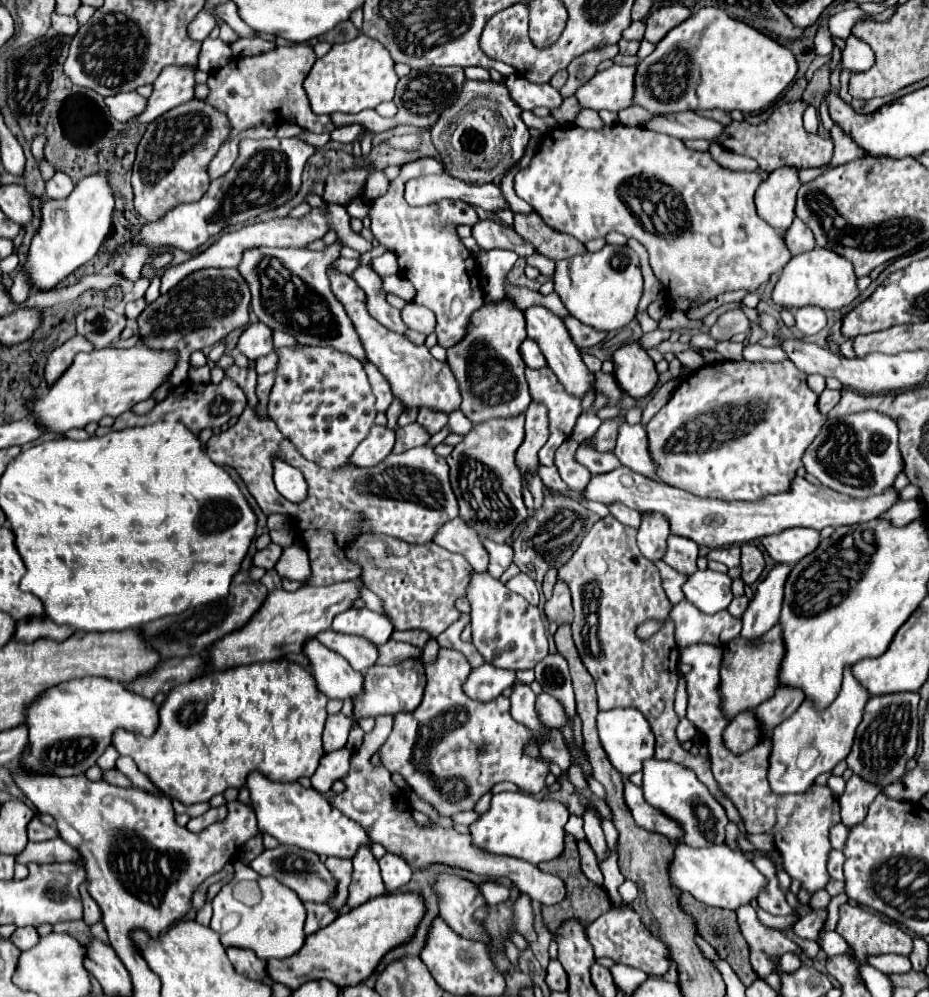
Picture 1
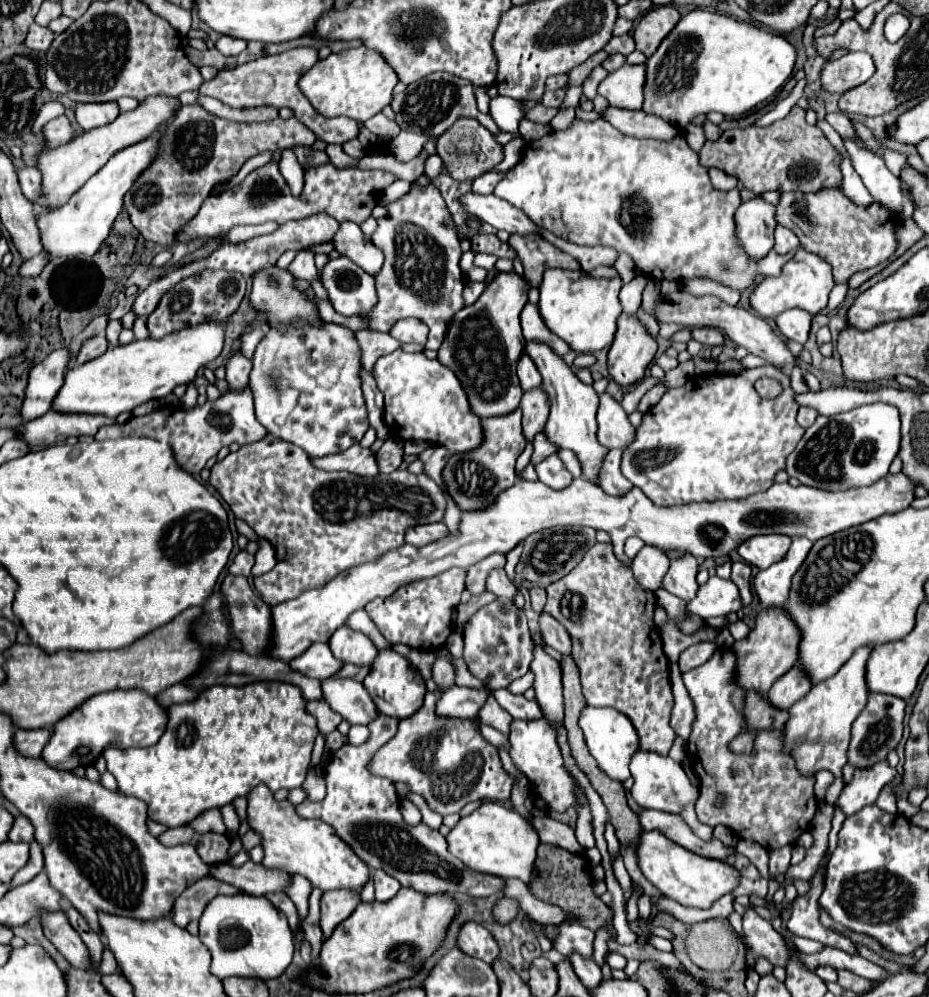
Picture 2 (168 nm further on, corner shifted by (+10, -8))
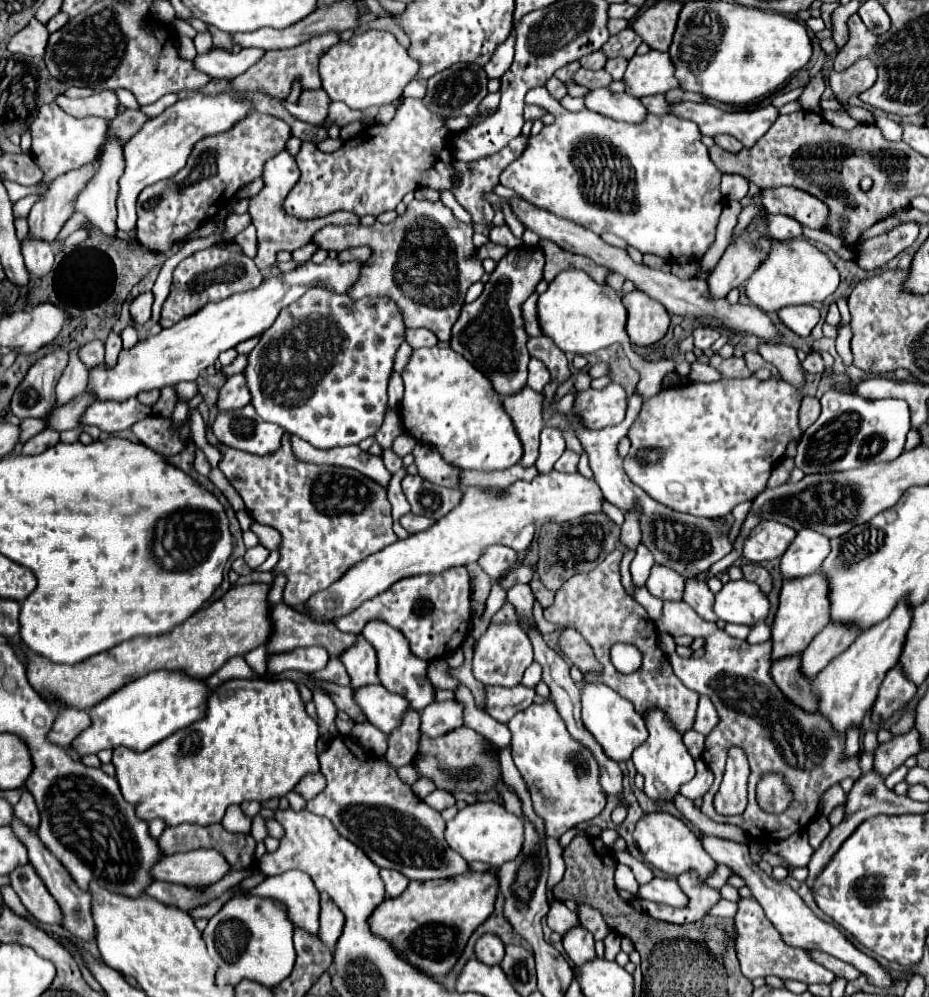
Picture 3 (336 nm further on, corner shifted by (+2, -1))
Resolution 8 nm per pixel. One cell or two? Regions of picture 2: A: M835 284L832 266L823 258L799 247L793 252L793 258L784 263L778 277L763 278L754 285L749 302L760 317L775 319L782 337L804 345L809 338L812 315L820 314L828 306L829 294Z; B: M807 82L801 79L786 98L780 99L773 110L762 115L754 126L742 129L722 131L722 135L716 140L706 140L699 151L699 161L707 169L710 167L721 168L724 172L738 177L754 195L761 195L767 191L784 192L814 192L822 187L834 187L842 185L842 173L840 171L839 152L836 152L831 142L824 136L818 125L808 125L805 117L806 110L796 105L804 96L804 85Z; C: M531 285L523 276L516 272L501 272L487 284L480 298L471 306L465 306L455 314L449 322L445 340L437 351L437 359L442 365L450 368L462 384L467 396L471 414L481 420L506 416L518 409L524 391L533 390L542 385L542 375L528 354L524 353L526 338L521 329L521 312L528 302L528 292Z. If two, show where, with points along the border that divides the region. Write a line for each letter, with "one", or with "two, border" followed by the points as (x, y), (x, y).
A: two, border (811, 315), (804, 309), (793, 307), (779, 313), (774, 318)
B: two, border (795, 104), (780, 119), (768, 125), (755, 125)
C: two, border (523, 352), (516, 362), (516, 375), (519, 386), (523, 391)

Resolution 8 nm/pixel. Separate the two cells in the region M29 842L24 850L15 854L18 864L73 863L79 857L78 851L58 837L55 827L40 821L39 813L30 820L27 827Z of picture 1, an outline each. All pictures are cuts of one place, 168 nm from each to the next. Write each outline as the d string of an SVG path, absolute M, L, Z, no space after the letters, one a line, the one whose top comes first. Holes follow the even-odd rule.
M35 813L35 816L30 820L27 827L27 836L29 841L41 842L48 841L51 838L58 837L58 831L55 827L47 826L40 821L39 813Z
M59 837L41 842L29 841L24 850L14 855L15 862L24 865L73 863L77 857L79 857L78 851Z

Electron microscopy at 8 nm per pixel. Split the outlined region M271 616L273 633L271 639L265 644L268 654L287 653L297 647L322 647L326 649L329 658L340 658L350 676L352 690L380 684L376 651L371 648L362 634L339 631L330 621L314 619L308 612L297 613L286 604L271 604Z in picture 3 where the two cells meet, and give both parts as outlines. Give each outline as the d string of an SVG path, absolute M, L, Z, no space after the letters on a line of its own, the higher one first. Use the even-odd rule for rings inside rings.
M271 604L271 616L273 633L271 639L265 644L268 654L287 653L297 647L317 646L326 649L329 658L339 658L344 651L350 649L358 641L358 634L339 631L330 621L314 619L308 612L297 613L286 604Z
M358 634L358 641L339 657L350 676L352 690L380 684L376 651Z

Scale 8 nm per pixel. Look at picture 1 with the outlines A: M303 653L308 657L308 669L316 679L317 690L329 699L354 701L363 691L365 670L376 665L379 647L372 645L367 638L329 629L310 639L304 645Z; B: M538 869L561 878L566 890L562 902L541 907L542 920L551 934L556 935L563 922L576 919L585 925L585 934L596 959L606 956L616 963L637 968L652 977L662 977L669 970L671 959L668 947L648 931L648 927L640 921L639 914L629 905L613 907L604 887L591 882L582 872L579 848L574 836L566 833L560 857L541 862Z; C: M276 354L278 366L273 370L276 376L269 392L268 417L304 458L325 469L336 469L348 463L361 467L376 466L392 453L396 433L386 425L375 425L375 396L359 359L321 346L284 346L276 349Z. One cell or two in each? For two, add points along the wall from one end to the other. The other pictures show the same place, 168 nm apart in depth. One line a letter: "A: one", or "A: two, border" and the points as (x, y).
A: two, border (316, 637), (321, 644), (335, 651), (354, 669), (363, 673)
B: two, border (612, 907), (598, 917), (585, 926)
C: two, border (374, 425), (369, 428), (368, 433), (349, 455), (350, 462)

